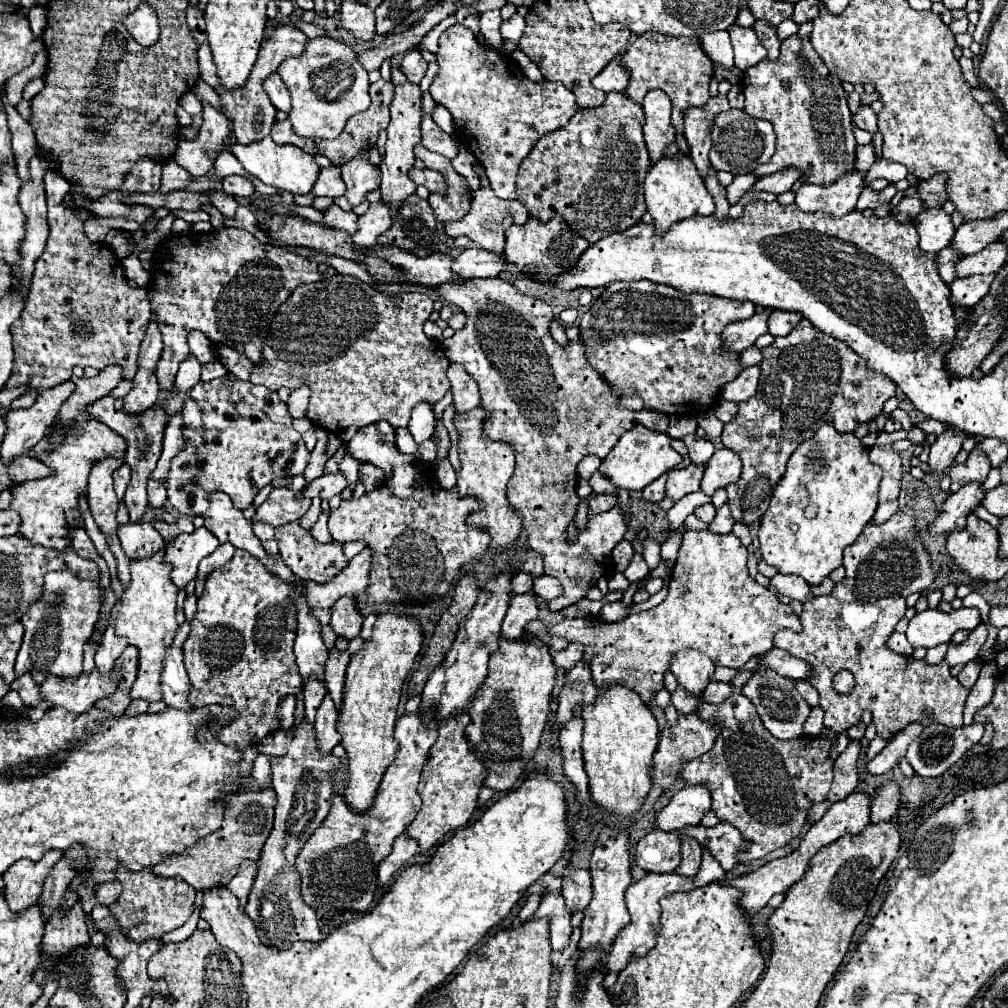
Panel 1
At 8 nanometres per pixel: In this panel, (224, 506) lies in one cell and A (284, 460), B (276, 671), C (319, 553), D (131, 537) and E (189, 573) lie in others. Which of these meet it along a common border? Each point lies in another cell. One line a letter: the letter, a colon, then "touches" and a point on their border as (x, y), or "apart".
A: touches (229, 498)
B: touches (264, 565)
C: touches (288, 567)
D: apart
E: touches (212, 533)

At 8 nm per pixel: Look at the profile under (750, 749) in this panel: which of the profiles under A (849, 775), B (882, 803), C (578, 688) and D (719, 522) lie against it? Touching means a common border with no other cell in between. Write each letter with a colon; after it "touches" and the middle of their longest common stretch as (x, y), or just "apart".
A: touches (832, 778)
B: apart
C: apart
D: apart

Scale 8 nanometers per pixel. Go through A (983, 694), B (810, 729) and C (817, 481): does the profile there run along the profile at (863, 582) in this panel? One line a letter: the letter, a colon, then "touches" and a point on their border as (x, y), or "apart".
A: touches (963, 708)
B: touches (823, 715)
C: touches (853, 542)

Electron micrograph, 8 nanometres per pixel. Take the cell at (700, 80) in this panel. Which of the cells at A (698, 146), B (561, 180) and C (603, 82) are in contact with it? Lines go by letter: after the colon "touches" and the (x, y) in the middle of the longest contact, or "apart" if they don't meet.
A: touches (689, 109)
B: touches (631, 99)
C: touches (627, 70)

